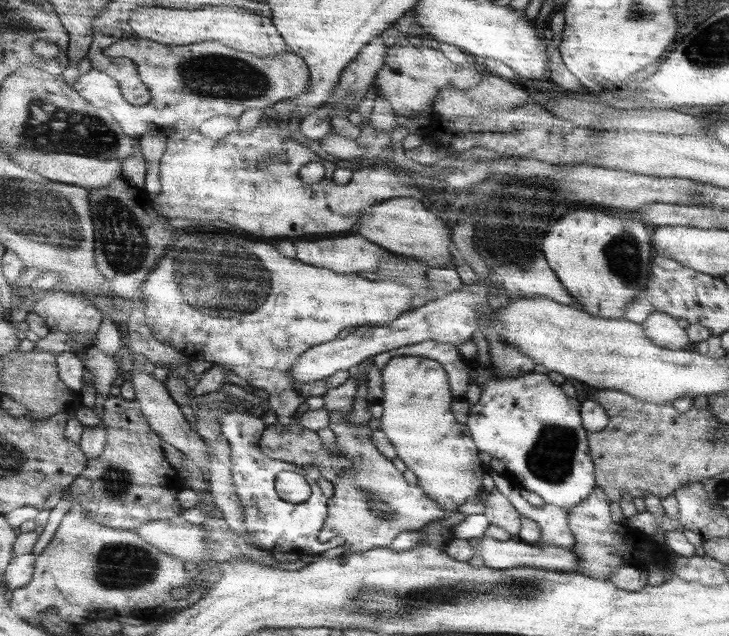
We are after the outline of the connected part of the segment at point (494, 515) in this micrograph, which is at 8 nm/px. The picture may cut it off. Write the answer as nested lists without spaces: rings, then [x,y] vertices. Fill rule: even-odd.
[[[491,492],[489,498],[483,500],[483,506],[485,506],[485,516],[489,518],[491,524],[503,528],[507,534],[511,536],[519,536],[521,530],[523,530],[523,516],[515,510],[513,502],[501,494],[501,492]]]

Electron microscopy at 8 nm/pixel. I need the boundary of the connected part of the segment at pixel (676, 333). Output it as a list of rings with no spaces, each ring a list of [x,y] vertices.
[[[653,312],[647,322],[643,324],[649,338],[663,348],[673,348],[673,350],[693,350],[693,342],[689,340],[689,334],[685,328],[677,324],[675,316],[669,316],[665,312]]]

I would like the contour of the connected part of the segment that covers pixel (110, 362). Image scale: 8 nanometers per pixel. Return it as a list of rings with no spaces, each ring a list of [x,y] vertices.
[[[91,346],[91,350],[87,350],[83,356],[81,356],[81,360],[87,364],[87,368],[89,370],[93,370],[95,374],[97,374],[97,404],[95,404],[95,410],[99,410],[99,412],[103,412],[103,408],[105,408],[105,404],[109,402],[109,398],[111,398],[111,388],[113,388],[113,380],[117,378],[117,374],[119,374],[119,366],[117,366],[117,362],[115,362],[115,358],[113,356],[107,356],[107,354],[103,354],[101,350],[97,350],[95,346]]]

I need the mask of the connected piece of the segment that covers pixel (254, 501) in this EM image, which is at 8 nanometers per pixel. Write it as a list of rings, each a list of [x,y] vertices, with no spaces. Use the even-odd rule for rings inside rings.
[[[233,406],[225,410],[219,416],[219,424],[223,434],[227,436],[233,452],[233,470],[235,470],[235,484],[237,492],[241,494],[243,508],[247,514],[247,530],[249,536],[255,540],[257,546],[265,552],[283,552],[283,554],[297,554],[297,556],[321,556],[323,552],[345,546],[345,540],[341,536],[335,536],[333,542],[321,542],[321,530],[325,530],[325,522],[329,518],[329,498],[323,496],[321,486],[313,480],[311,488],[313,494],[307,502],[301,502],[299,506],[293,506],[291,502],[285,502],[279,496],[277,490],[277,478],[281,472],[299,472],[305,474],[305,468],[291,464],[291,462],[281,462],[267,458],[261,450],[261,438],[265,430],[269,428],[269,422],[273,420],[271,414],[263,416],[251,416],[249,406]]]

